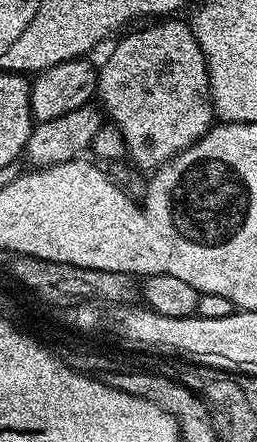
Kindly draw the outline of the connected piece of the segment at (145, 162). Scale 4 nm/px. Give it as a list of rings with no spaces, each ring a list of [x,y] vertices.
[[[169,16],[145,25],[145,30],[125,33],[98,70],[95,97],[107,121],[119,128],[126,154],[147,172],[190,148],[214,125],[206,60],[191,25],[180,20]]]

